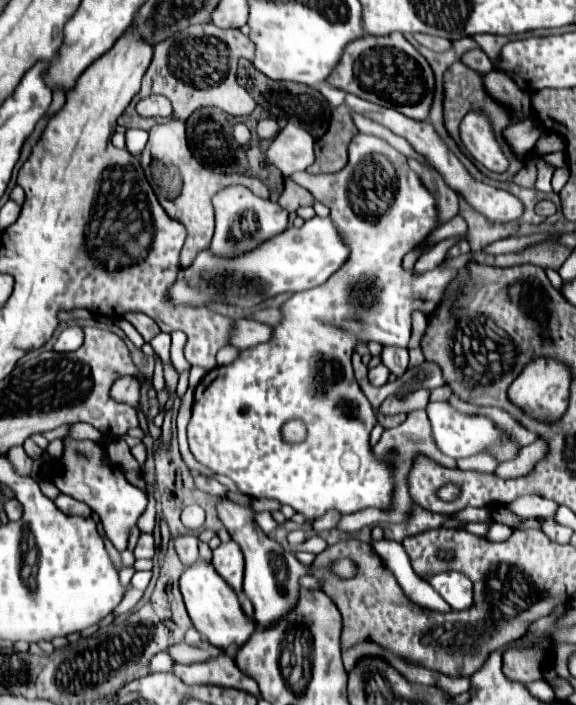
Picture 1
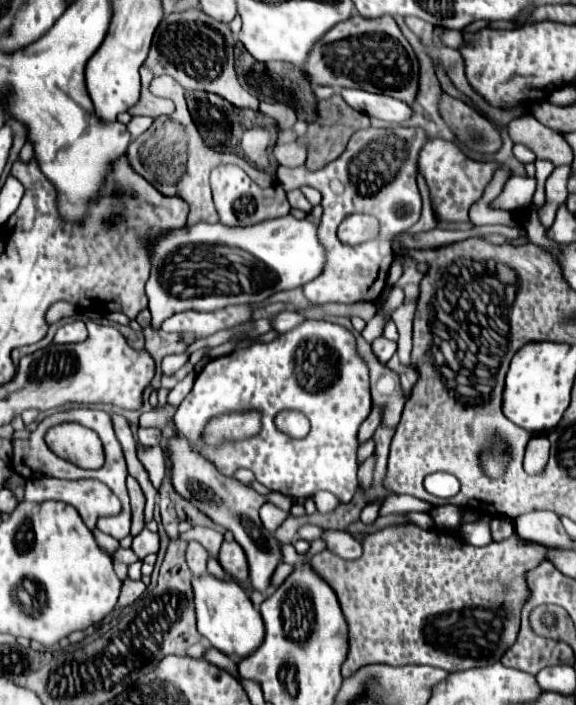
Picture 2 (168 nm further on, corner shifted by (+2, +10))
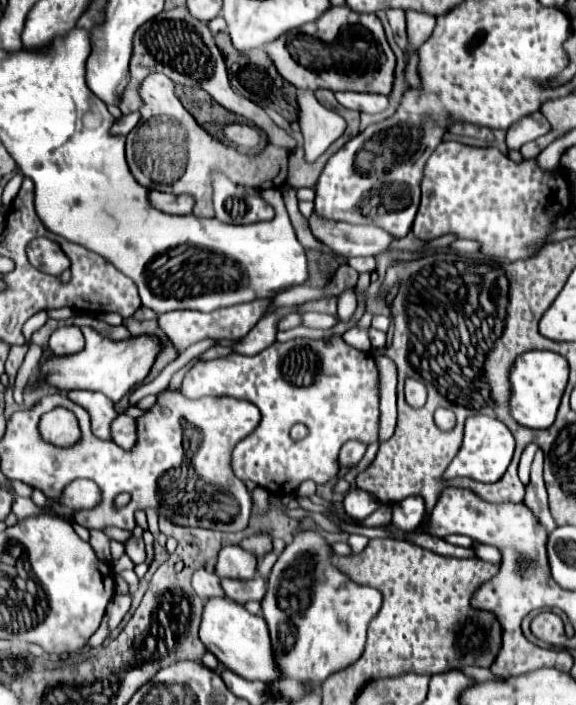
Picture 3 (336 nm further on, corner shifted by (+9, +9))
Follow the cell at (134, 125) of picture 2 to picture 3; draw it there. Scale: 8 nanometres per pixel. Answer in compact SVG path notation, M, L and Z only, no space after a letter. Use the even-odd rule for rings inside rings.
M133 112L133 114L121 116L121 118L115 122L113 132L115 132L115 134L123 134L123 136L127 136L127 134L139 124L139 120L141 120L141 114L139 114L139 112Z

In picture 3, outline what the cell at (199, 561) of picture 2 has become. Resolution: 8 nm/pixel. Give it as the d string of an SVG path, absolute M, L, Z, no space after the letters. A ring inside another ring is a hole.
M197 568L191 578L193 590L201 598L211 598L211 596L223 596L223 590L219 586L219 576L215 572L207 572L205 568Z

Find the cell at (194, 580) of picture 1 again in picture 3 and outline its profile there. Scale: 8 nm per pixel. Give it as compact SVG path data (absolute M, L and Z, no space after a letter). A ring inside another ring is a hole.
M227 596L207 598L203 606L199 638L205 644L205 648L235 674L247 680L261 682L271 682L271 678L275 678L275 662L271 662L271 640L267 634L267 624L261 616L247 612L243 604Z

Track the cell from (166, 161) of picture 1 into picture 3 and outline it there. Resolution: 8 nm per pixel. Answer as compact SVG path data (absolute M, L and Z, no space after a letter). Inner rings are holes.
M149 74L141 84L141 98L145 100L141 122L127 136L127 164L141 186L161 192L189 194L195 198L195 216L213 218L209 184L211 170L223 170L233 176L233 182L257 190L281 188L285 184L289 150L273 148L273 144L269 144L263 154L245 156L229 146L223 146L219 140L211 138L183 108L183 104L175 96L173 80L165 74Z

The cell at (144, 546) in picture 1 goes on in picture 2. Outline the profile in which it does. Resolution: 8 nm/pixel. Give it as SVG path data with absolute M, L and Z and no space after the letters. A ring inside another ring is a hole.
M142 529L142 533L136 535L132 541L132 551L138 555L138 559L144 559L150 553L158 553L158 545L160 545L158 535L152 533L150 529Z

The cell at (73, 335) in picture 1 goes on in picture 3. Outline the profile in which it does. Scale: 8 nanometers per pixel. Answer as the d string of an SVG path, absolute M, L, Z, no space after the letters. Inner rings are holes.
M61 326L49 338L49 348L53 354L75 354L85 346L79 326Z

